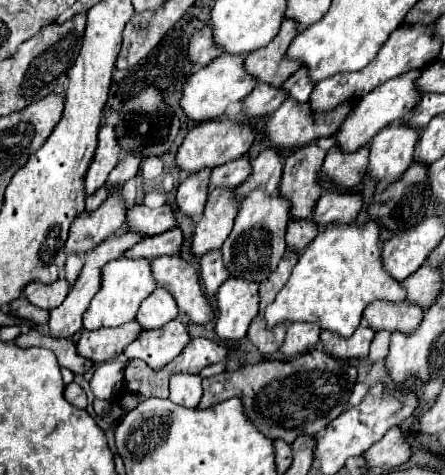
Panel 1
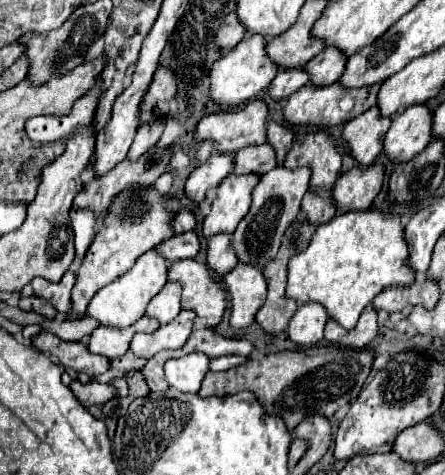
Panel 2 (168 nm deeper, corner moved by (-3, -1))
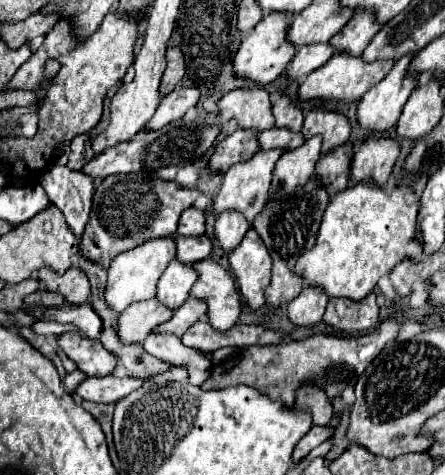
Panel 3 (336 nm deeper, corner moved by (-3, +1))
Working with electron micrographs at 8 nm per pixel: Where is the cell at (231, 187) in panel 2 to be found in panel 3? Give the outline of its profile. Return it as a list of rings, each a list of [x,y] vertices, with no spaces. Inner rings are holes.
[[[283,150],[257,152],[251,160],[231,166],[223,176],[223,186],[221,186],[219,194],[213,200],[213,216],[217,218],[221,212],[235,210],[235,212],[241,212],[247,218],[249,224],[253,224],[255,216],[267,204],[267,190],[269,190],[269,184],[271,184],[271,170],[273,170],[273,166],[275,166],[275,162],[279,160],[281,154],[283,154]]]

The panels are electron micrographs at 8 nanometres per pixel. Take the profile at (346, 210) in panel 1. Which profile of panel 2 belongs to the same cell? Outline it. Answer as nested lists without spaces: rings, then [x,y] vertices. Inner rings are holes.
[[[371,164],[367,168],[351,168],[333,186],[337,212],[367,210],[383,186],[385,168]],[[373,166],[373,168],[371,168]]]

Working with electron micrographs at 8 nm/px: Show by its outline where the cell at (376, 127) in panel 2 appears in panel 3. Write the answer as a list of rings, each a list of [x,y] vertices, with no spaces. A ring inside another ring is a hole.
[[[411,56],[397,60],[393,70],[379,82],[379,86],[371,88],[371,92],[363,96],[357,106],[357,122],[363,130],[379,134],[397,124],[399,114],[417,82],[417,78],[407,76],[409,62]]]

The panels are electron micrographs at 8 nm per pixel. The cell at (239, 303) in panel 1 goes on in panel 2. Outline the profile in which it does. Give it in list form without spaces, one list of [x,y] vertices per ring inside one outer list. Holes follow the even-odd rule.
[[[237,264],[231,272],[225,274],[223,282],[231,296],[231,326],[233,328],[251,326],[267,294],[263,270],[251,264]]]

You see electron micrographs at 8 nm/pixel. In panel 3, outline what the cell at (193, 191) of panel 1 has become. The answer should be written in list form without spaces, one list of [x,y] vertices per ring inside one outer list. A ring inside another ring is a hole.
[[[235,130],[231,136],[227,136],[225,140],[221,140],[215,146],[213,156],[207,162],[207,170],[211,174],[221,174],[223,170],[231,168],[233,164],[249,160],[257,152],[259,152],[259,146],[255,140],[255,132]]]

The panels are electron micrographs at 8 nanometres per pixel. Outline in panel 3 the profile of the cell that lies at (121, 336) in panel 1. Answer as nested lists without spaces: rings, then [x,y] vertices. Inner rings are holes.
[[[155,298],[139,304],[131,304],[117,322],[117,338],[123,344],[137,344],[149,336],[155,324],[163,324],[173,316],[169,308],[163,308]]]

